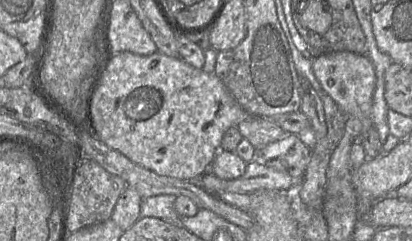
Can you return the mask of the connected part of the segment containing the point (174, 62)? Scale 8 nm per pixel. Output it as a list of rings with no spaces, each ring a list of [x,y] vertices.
[[[159,51],[149,56],[141,56],[130,52],[115,54],[115,57],[110,62],[93,96],[91,114],[94,127],[93,133],[107,146],[121,152],[131,161],[159,175],[170,176],[186,181],[196,181],[201,175],[208,171],[215,156],[220,150],[224,133],[229,128],[237,127],[239,123],[251,117],[251,115],[233,98],[221,79],[217,77],[215,73],[206,73],[202,69],[195,68],[188,64],[181,57],[170,57]]]

